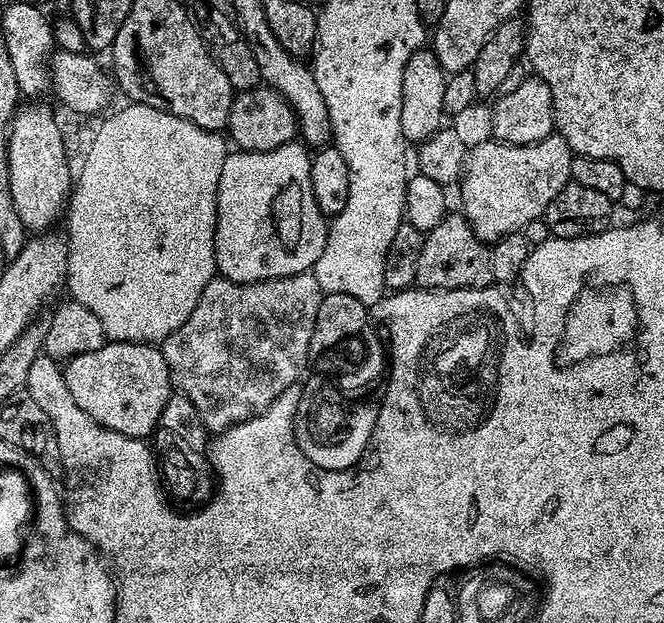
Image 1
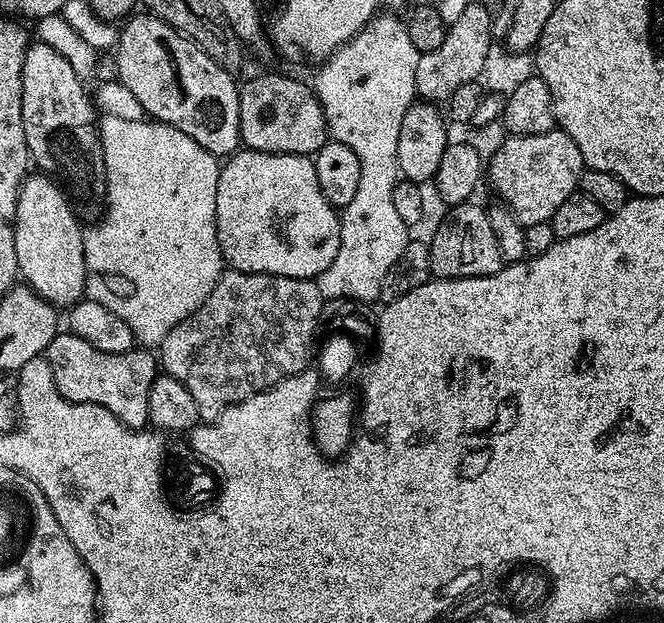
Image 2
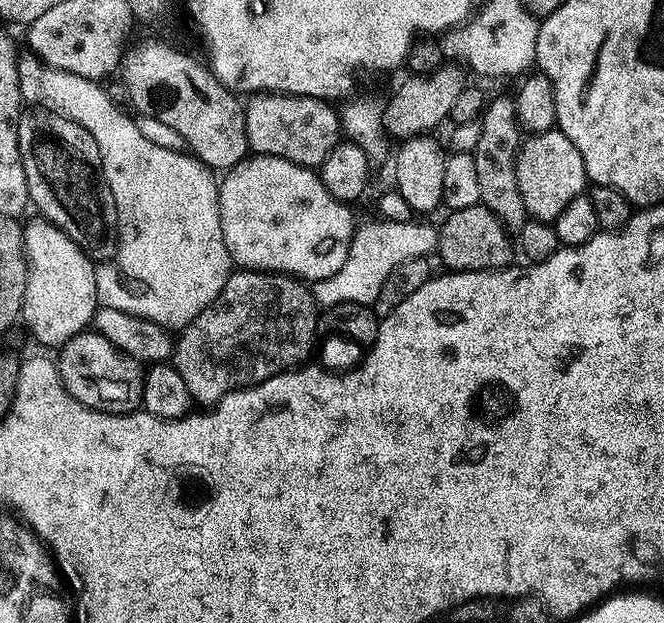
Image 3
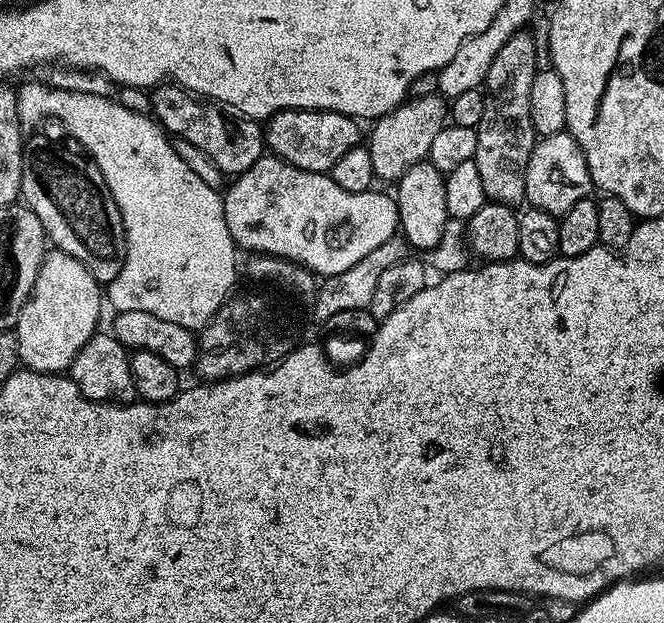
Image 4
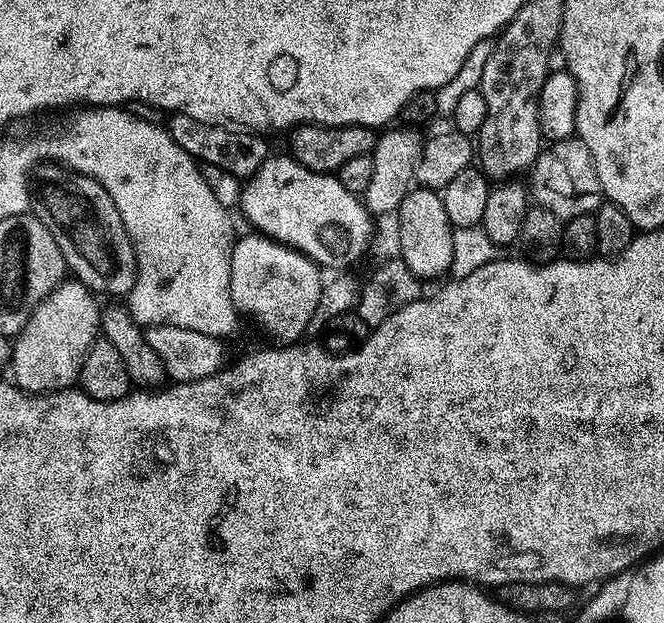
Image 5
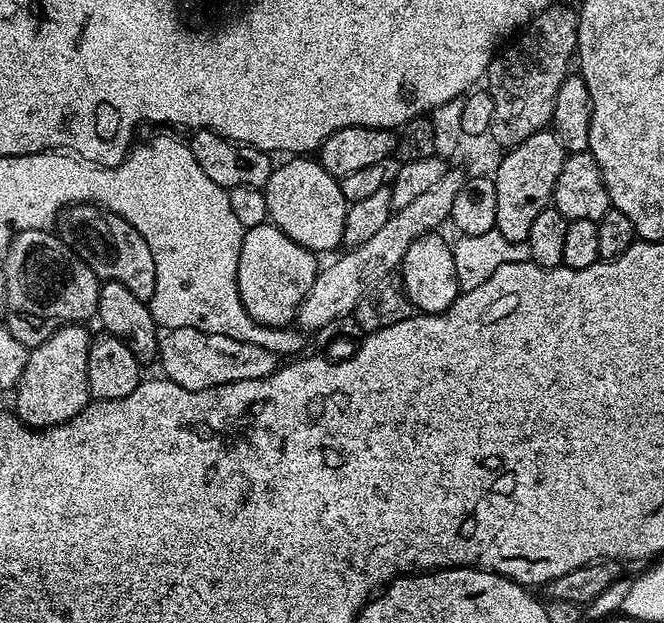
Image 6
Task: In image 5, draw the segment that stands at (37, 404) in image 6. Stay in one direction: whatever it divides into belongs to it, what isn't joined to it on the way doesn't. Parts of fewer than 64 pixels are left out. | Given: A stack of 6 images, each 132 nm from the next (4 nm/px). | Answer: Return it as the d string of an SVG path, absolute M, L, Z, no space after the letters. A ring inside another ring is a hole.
M75 278L67 279L40 303L34 310L30 322L20 335L15 337L10 361L11 379L23 392L43 394L45 392L62 392L71 389L80 379L80 367L90 350L90 346L101 335L101 305L96 305L97 297L92 289L87 288Z

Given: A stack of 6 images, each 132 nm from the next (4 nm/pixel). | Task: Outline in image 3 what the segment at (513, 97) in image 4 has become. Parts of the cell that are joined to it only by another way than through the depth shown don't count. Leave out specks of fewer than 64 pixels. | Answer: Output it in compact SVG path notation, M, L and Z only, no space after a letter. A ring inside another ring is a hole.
M496 96L484 105L484 115L478 121L481 133L472 157L478 169L480 203L495 213L506 228L518 230L530 219L526 202L522 202L522 190L518 184L516 156L522 143L522 125L516 118L516 100L512 96Z

